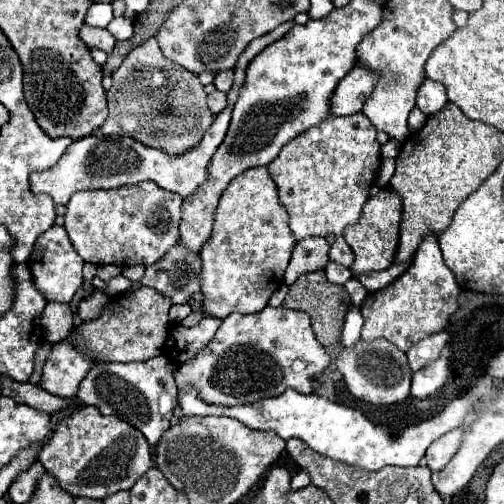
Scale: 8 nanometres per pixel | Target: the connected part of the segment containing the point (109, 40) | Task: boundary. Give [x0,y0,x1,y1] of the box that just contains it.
[80,24,116,52]

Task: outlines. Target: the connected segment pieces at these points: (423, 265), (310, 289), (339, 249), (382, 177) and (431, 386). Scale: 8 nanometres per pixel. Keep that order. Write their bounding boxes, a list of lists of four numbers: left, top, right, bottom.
[[360,232,460,352],[282,270,352,346],[330,236,354,268],[376,158,396,186],[412,358,450,400]]

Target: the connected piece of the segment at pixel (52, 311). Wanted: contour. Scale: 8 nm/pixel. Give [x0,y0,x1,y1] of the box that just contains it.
[42,302,74,342]

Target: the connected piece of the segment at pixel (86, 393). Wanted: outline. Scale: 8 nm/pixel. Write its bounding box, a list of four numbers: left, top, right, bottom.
[76,356,178,446]

